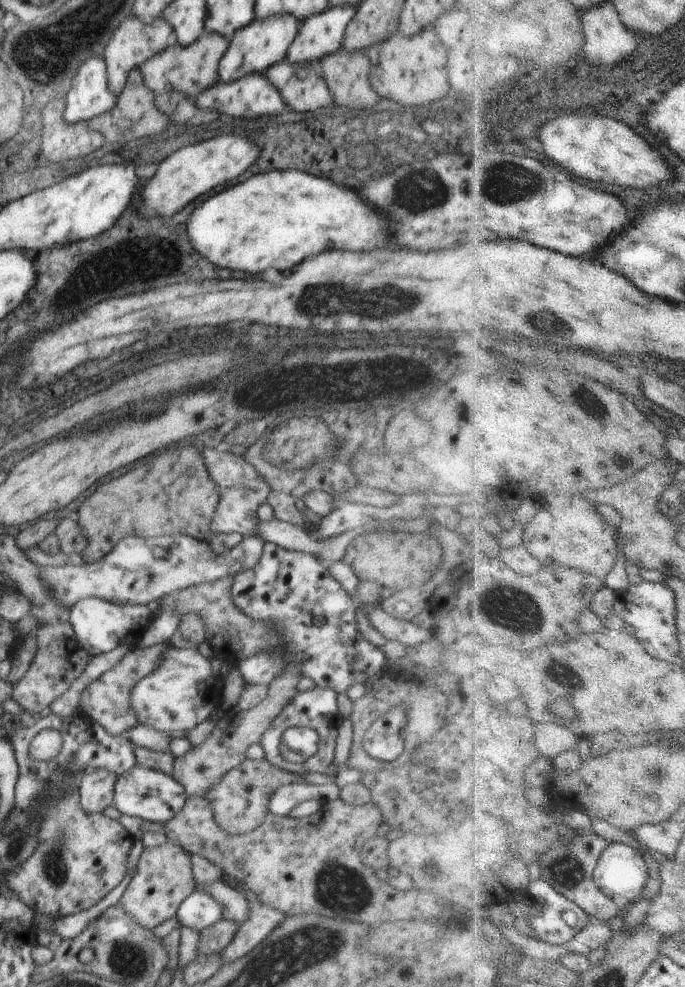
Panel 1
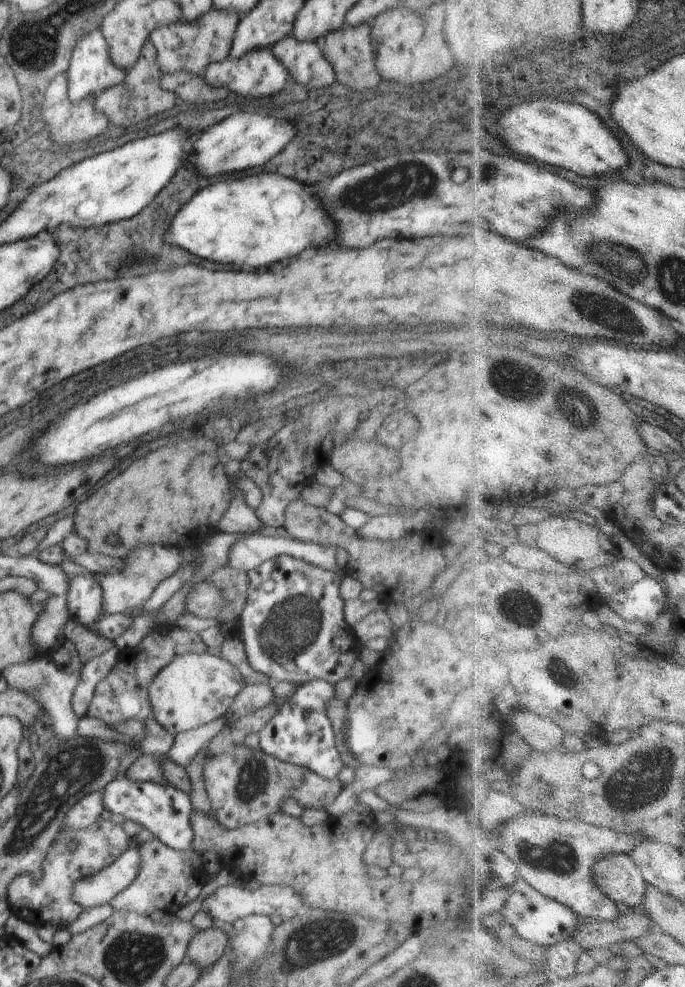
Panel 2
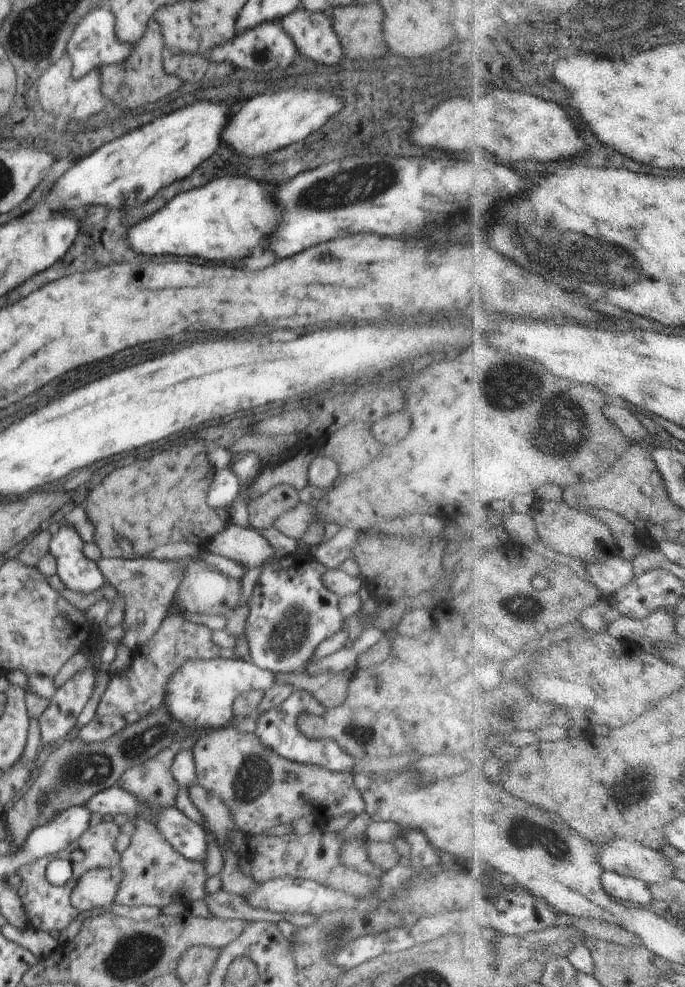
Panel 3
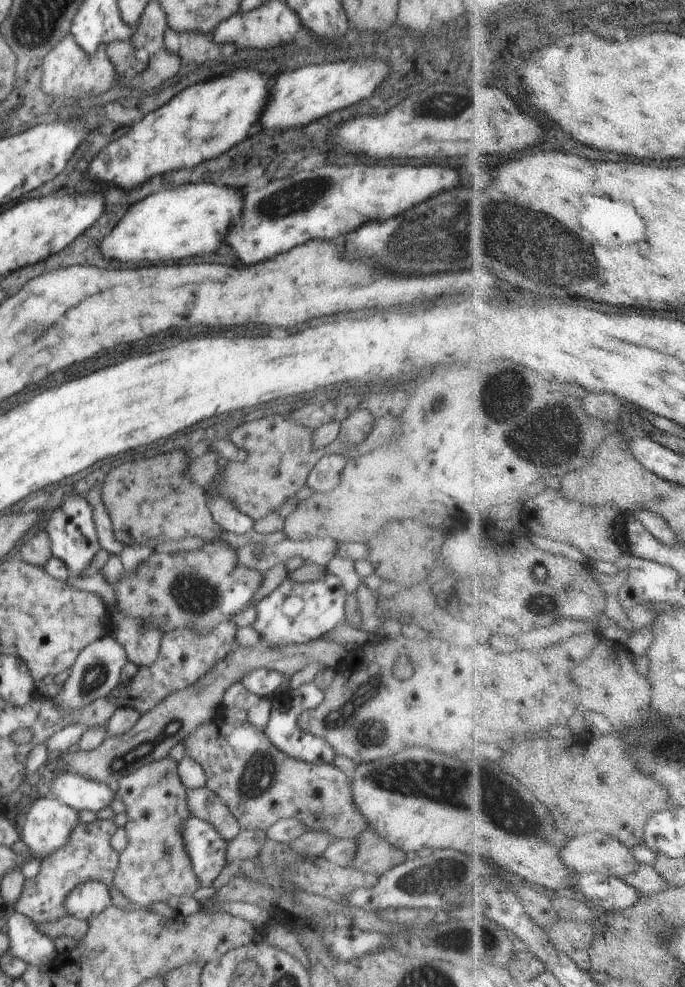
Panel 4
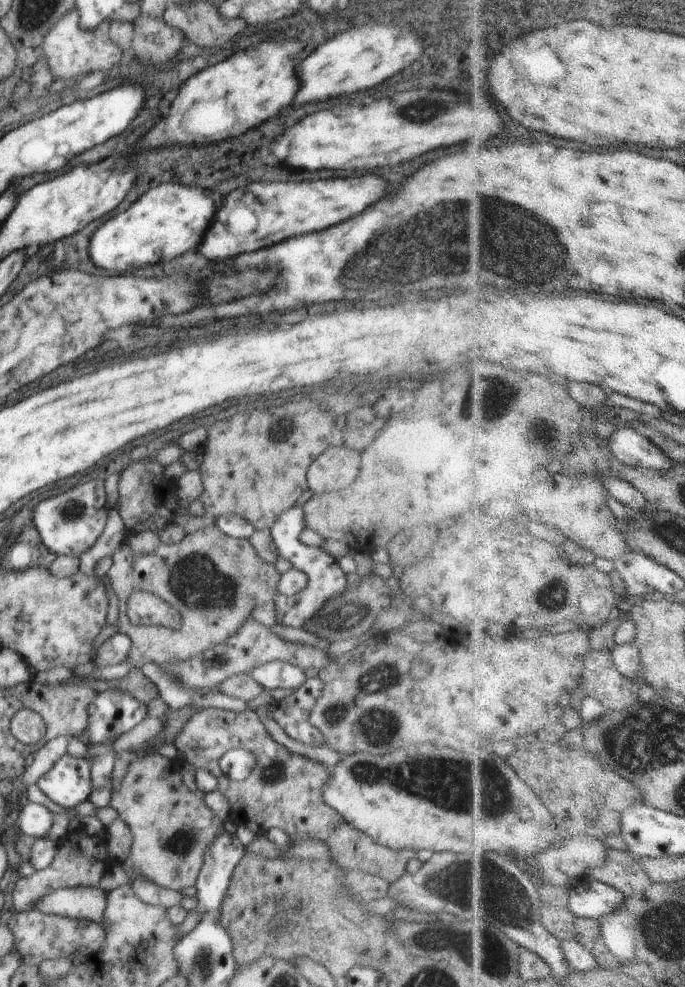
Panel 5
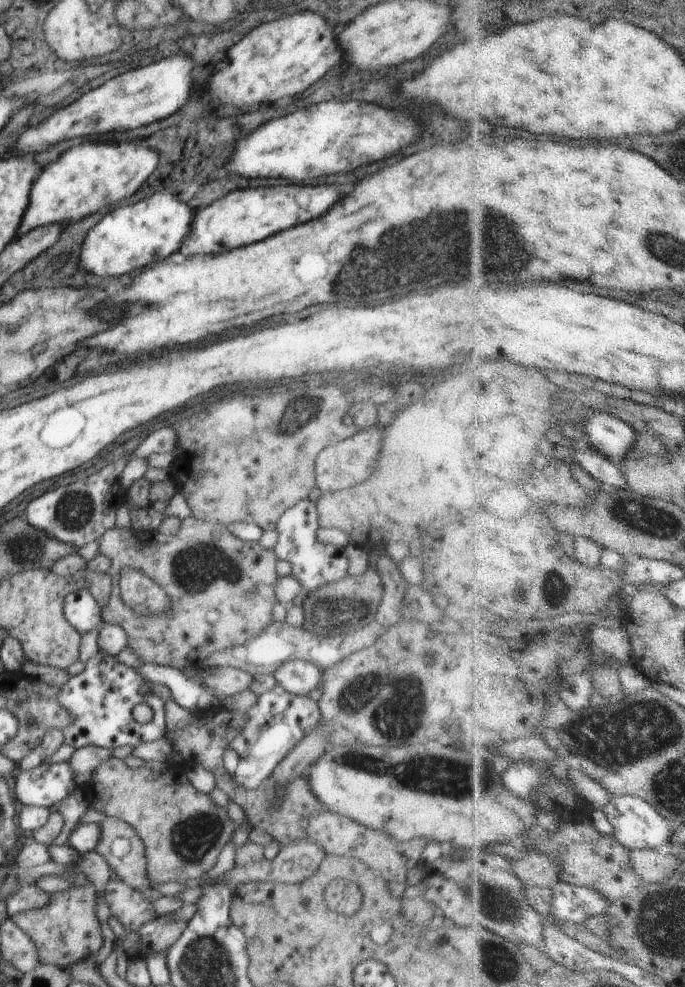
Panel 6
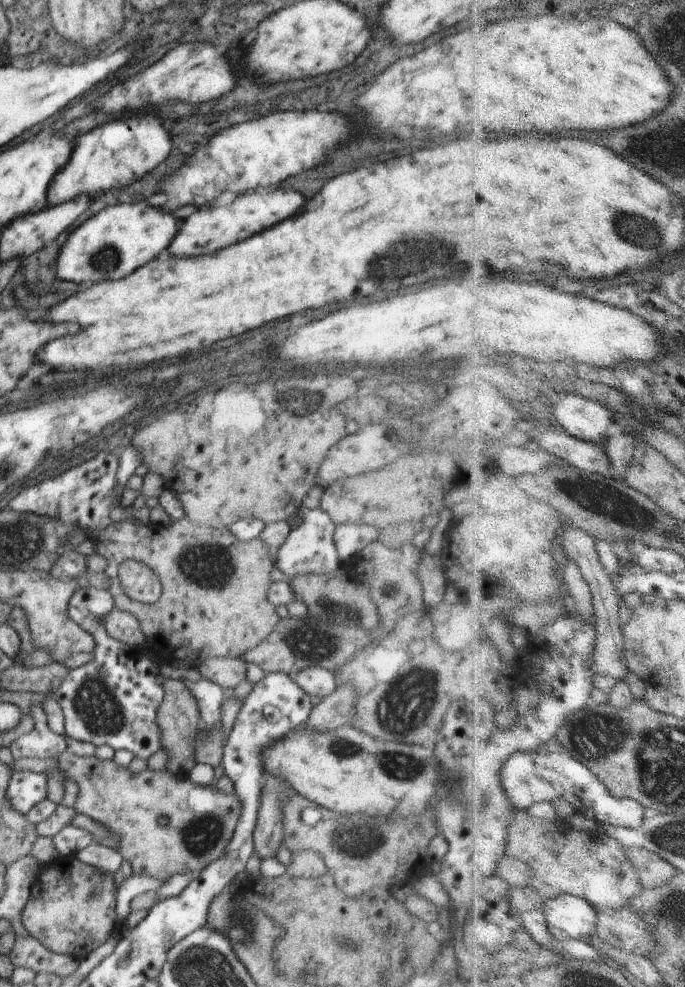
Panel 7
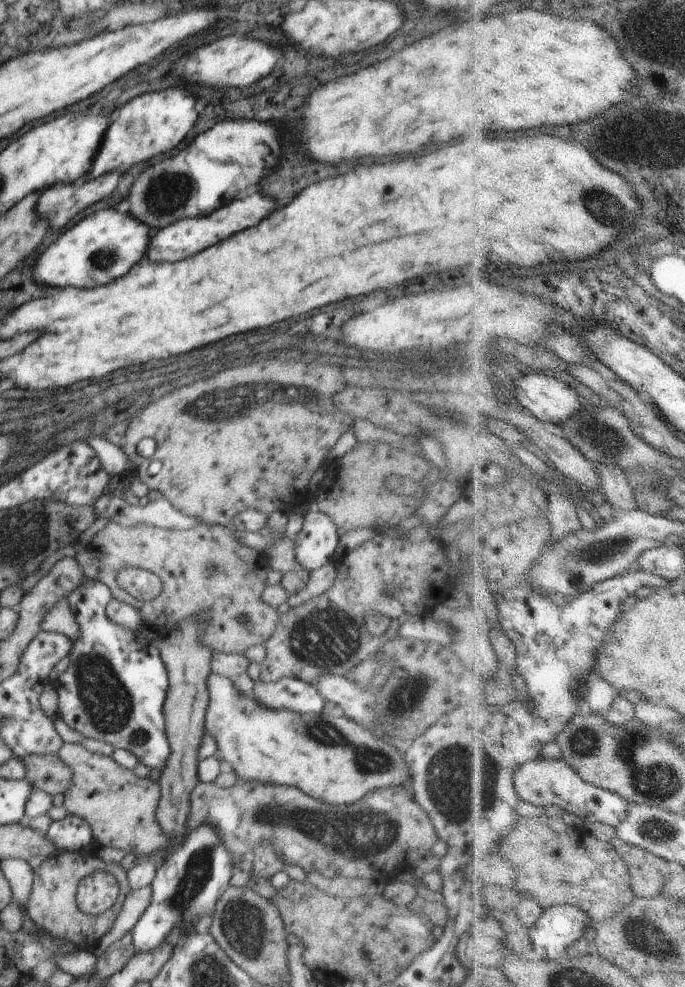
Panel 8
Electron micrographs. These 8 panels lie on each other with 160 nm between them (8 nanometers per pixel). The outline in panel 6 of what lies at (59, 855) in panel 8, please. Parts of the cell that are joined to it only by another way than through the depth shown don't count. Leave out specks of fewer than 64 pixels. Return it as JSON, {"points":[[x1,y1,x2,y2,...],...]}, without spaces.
{"points":[[93,884,53,893,50,902,41,909,10,918,31,939,37,950,39,962,55,964,66,969,85,958,94,958,104,944,100,923,96,917,96,893]]}

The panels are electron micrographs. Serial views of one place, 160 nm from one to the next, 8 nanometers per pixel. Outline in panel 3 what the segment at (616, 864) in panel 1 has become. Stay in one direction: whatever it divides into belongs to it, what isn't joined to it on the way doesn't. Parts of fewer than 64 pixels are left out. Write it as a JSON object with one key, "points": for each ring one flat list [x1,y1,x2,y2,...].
{"points":[[606,871,603,885,615,899,631,906,649,908,649,905,654,902,655,894,648,881,623,875,618,871]]}

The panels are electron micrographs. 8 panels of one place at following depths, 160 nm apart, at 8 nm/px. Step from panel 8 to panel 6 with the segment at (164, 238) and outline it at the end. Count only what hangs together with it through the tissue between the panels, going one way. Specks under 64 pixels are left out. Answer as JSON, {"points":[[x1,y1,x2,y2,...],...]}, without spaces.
{"points":[[258,186,234,190,228,196,215,200,207,207,195,210,192,232,182,244,184,256,196,254,222,254,226,250,260,242,272,234,288,230,296,224,314,220,326,214,338,202,338,194,332,186]]}

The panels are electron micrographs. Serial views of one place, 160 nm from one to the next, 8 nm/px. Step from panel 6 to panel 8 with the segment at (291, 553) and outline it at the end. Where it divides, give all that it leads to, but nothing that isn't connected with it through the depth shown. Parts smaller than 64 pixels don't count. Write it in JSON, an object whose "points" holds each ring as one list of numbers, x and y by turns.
{"points":[[307,512,302,529,293,538,297,564,309,572,324,566,332,560,338,539,336,525,328,515]]}

